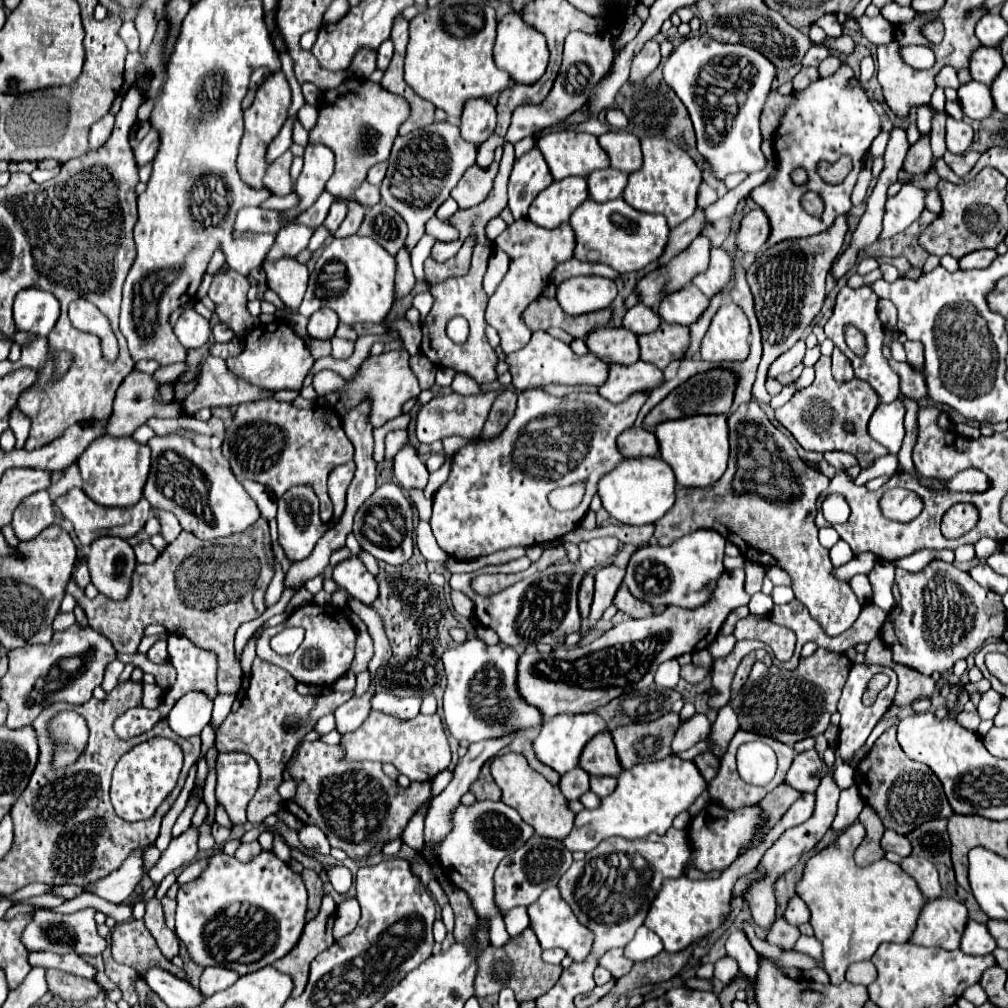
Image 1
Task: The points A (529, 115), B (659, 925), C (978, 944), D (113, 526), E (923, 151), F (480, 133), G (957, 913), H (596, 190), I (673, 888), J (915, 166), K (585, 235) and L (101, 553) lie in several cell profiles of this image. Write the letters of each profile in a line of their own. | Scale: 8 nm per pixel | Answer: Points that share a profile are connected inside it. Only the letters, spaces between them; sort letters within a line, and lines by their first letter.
A
B I
C
D
E J
F
G
H
K
L

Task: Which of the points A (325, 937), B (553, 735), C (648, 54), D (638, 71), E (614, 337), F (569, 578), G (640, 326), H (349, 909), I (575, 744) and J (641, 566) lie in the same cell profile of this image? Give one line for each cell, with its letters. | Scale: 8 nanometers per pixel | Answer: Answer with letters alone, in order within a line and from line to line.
A
B I
C D
E
F
G
H
J

